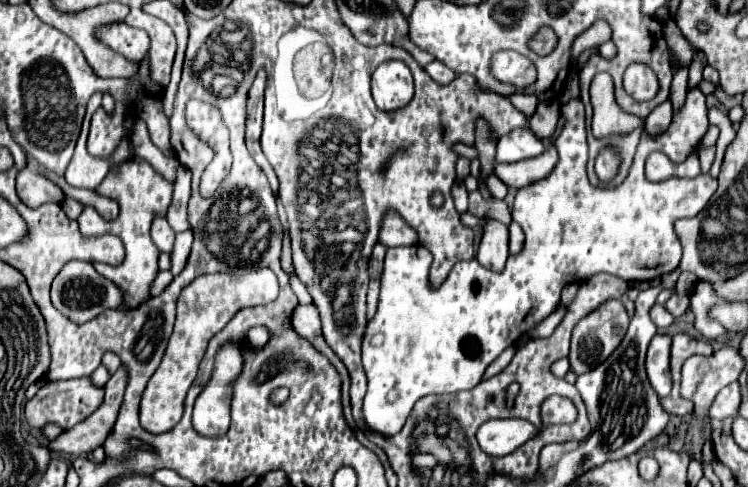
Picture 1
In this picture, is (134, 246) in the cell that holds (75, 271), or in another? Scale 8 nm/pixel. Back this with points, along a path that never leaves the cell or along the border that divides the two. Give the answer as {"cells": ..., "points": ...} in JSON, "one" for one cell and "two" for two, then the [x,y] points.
{"cells":"two","points":[[91,265],[98,274],[111,280],[117,286],[117,289],[121,290],[123,300],[118,308]]}

